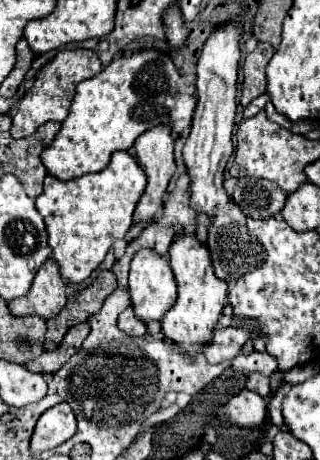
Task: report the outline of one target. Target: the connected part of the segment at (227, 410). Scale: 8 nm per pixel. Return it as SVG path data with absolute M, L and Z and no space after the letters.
M244 388L218 408L216 420L220 424L234 424L240 428L262 426L268 420L268 406L260 394Z

